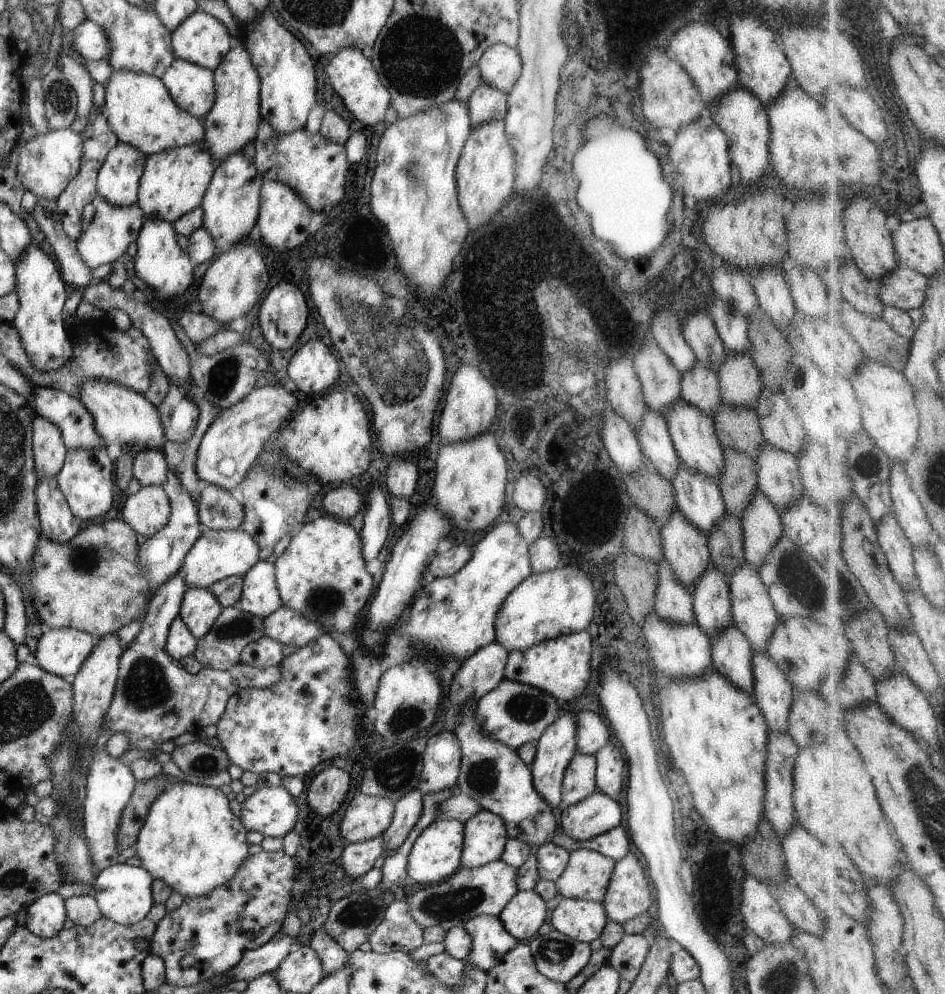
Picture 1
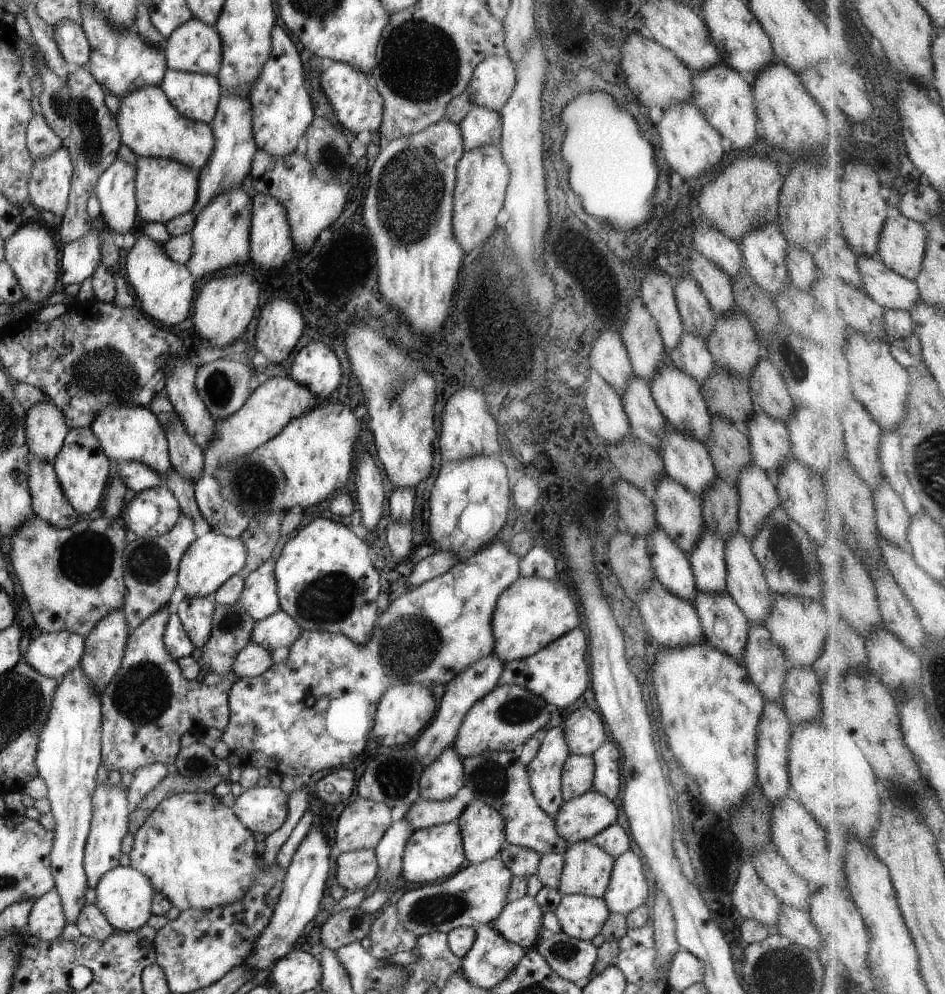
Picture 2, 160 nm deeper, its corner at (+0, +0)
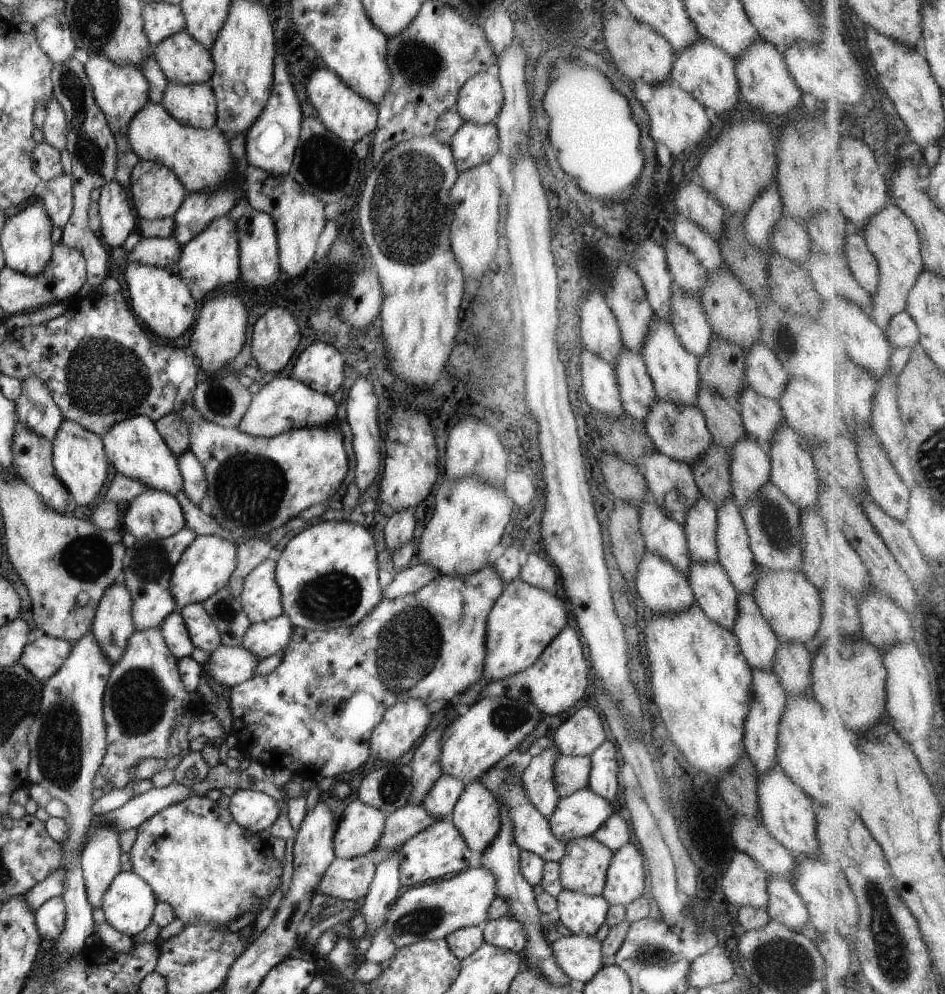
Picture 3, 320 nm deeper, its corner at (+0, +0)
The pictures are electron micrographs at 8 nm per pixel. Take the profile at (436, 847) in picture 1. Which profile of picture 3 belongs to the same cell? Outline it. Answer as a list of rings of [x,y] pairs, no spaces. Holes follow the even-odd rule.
[[[448,819],[433,821],[427,828],[408,838],[396,852],[399,861],[400,884],[410,886],[421,884],[425,880],[437,880],[445,874],[454,875],[459,870],[467,868],[470,848],[461,838],[459,831]]]

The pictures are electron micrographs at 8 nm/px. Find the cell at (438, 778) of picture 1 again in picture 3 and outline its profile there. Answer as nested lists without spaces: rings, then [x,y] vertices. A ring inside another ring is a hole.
[[[443,773],[436,778],[429,792],[422,798],[422,805],[435,820],[448,819],[464,786],[465,782]]]

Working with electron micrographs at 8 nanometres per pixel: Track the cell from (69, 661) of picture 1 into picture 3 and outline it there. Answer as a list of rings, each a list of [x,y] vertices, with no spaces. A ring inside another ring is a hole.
[[[42,635],[22,648],[18,663],[44,682],[63,664],[73,643]]]

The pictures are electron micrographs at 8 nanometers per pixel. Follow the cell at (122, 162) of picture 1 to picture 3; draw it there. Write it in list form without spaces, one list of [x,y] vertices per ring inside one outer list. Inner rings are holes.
[[[111,180],[100,186],[97,200],[100,238],[103,245],[122,247],[124,240],[137,228],[137,219],[130,202],[129,190]]]

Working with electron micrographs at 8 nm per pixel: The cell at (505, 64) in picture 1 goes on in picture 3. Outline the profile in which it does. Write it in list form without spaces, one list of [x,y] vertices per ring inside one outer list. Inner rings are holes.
[[[495,70],[477,73],[459,89],[454,110],[462,121],[484,125],[499,114],[503,102]]]

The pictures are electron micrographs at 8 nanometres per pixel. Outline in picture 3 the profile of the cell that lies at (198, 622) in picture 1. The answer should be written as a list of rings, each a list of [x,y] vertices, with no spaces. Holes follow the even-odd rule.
[[[201,603],[185,605],[178,613],[182,616],[189,640],[195,648],[210,653],[219,646],[219,631]]]

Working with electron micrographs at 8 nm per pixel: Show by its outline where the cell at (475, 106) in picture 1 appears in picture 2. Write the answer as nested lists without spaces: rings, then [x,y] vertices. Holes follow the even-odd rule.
[[[473,105],[458,124],[464,153],[483,145],[497,146],[502,124],[495,111]]]

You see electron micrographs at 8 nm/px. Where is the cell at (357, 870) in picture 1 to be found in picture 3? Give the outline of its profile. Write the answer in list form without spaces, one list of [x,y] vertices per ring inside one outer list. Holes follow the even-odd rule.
[[[369,856],[350,859],[335,857],[315,885],[315,893],[327,895],[338,902],[356,901],[367,894],[374,870],[375,866]]]

